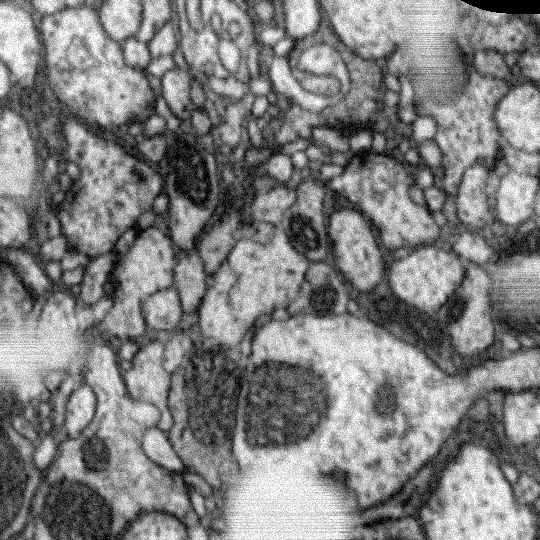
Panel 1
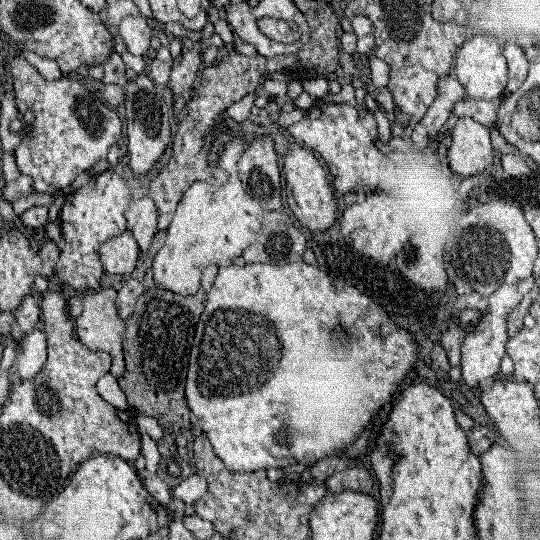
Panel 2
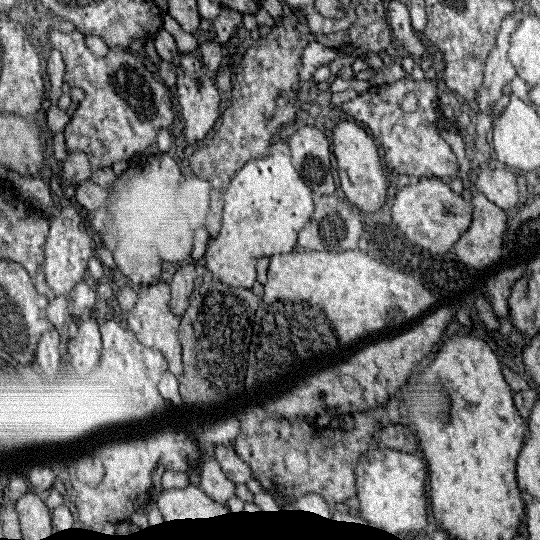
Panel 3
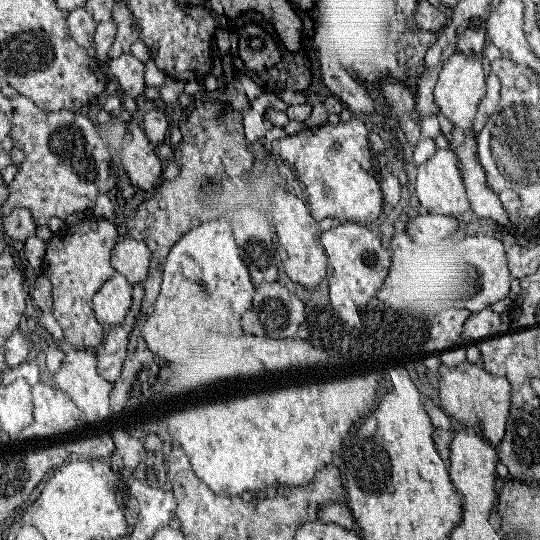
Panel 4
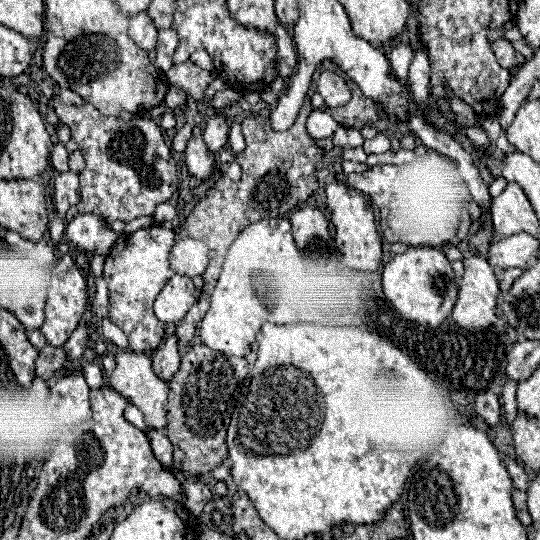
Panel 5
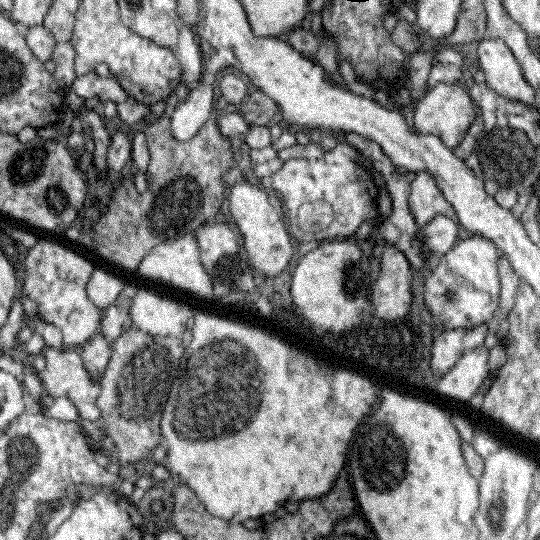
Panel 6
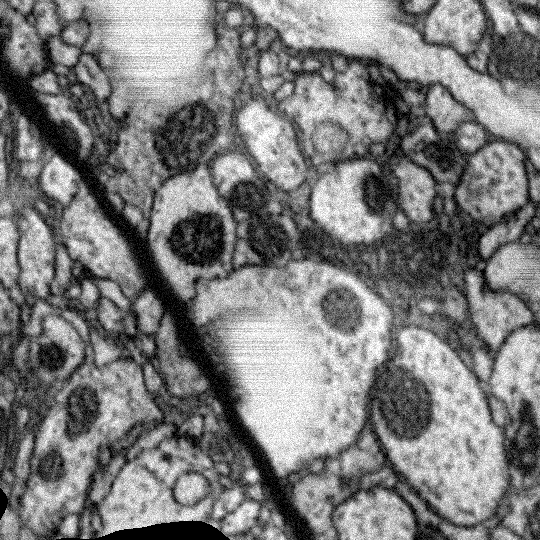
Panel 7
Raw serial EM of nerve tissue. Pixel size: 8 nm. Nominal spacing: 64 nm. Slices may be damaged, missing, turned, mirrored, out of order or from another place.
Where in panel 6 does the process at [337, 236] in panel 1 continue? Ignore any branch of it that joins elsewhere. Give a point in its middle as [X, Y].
[261, 216]

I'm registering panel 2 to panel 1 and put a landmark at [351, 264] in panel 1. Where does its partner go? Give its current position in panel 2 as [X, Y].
[307, 210]

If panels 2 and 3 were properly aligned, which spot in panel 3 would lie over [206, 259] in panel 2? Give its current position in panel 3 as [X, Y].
[261, 244]

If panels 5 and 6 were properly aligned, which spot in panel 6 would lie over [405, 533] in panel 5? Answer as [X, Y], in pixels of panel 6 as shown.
[351, 501]

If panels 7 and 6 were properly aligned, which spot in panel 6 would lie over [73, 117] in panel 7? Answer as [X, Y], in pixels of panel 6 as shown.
[69, 172]

